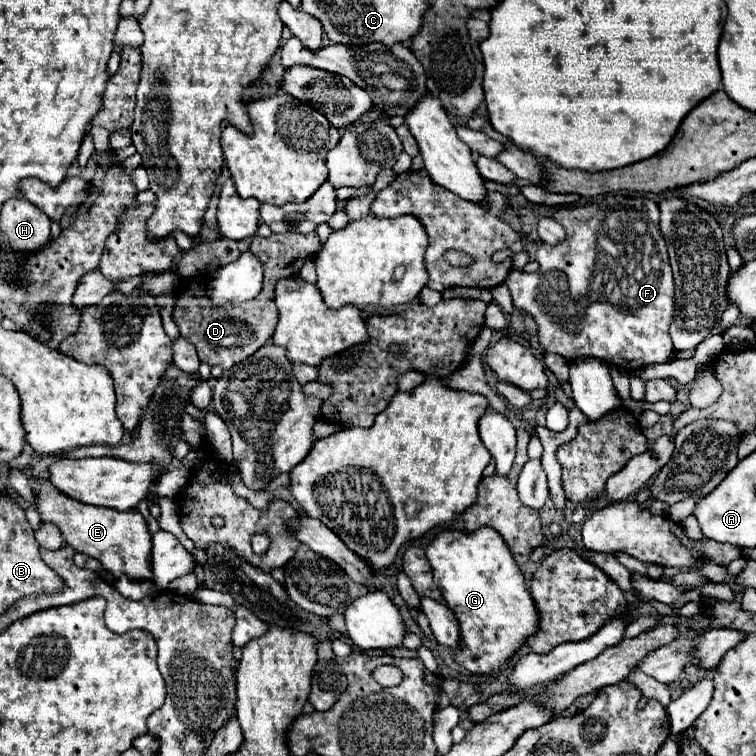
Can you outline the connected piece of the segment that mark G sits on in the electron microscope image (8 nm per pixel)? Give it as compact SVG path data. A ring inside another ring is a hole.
M479 528L473 534L465 532L441 532L429 546L427 546L427 560L433 568L435 586L441 590L447 606L453 610L459 628L461 640L453 654L453 660L475 674L491 674L499 672L517 652L537 632L539 614L535 602L525 586L525 578L513 560L513 554L507 550L503 538L491 528Z

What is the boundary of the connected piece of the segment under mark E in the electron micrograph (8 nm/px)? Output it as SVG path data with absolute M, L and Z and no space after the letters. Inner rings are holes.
M45 478L37 480L37 484L37 510L41 514L41 522L55 524L65 536L67 546L91 558L97 558L103 568L109 570L115 578L127 576L135 582L151 580L151 534L147 530L145 518L139 514L137 508L127 512L111 512L109 508L79 504L77 500L63 496Z

